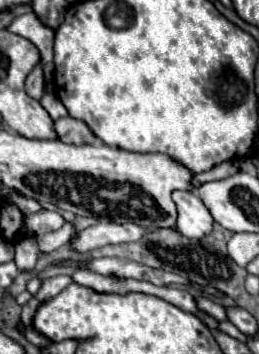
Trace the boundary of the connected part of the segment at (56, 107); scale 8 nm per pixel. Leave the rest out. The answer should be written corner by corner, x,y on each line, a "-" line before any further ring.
44,94
40,102
42,102
42,106
48,110
48,114
52,116
52,120
58,120
58,118
62,118
62,116
68,116
68,110
64,108
64,104
60,102
58,96
54,96
54,94

